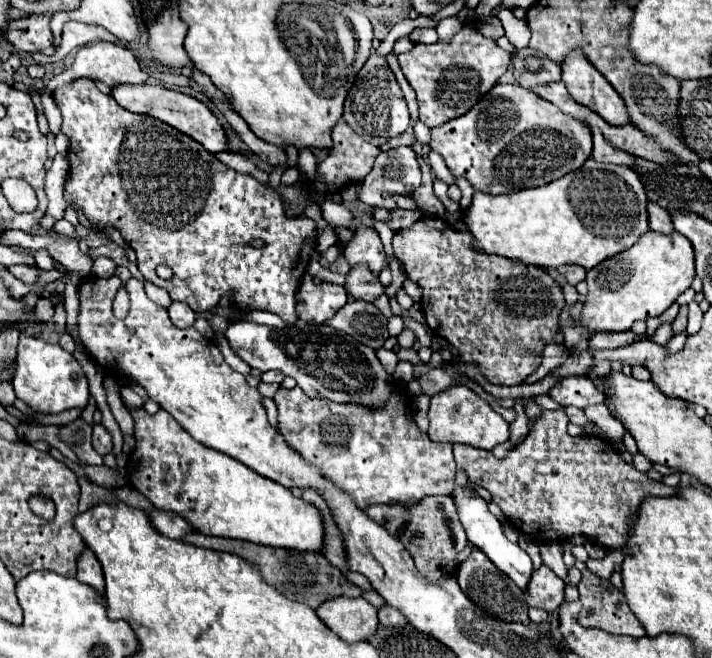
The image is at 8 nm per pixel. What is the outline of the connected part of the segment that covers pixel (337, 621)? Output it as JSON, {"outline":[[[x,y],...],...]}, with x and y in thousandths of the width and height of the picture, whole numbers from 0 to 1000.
{"outline":[[[508,906],[463,909],[444,927],[444,936],[486,976],[517,973],[531,951],[528,924]]]}

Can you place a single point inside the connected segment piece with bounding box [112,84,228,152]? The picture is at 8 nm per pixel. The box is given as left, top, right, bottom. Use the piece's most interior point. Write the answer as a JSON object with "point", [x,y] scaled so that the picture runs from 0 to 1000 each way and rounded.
{"point":[263,175]}

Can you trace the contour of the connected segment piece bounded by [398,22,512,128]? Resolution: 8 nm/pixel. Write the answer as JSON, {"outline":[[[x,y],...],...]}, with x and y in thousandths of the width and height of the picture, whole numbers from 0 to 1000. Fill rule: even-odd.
{"outline":[[[669,33],[652,36],[649,46],[629,64],[584,67],[579,79],[562,82],[562,103],[584,137],[590,158],[590,182],[601,195],[612,195],[654,173],[711,109],[716,82],[699,73],[699,67],[671,49]]]}

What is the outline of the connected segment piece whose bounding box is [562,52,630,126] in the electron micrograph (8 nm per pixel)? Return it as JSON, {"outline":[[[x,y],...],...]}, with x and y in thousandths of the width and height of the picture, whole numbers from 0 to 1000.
{"outline":[[[803,79],[795,85],[789,97],[789,125],[812,158],[826,161],[854,188],[885,188],[885,173],[876,152],[860,128],[854,128],[854,122],[826,97],[817,79]]]}

